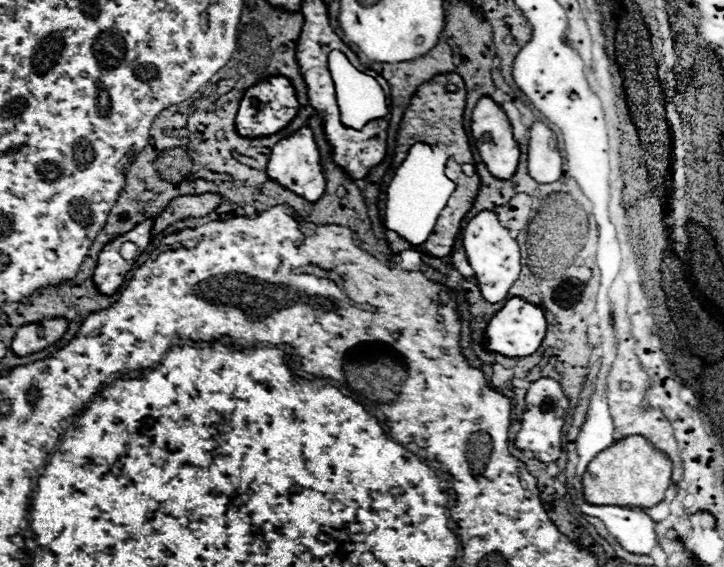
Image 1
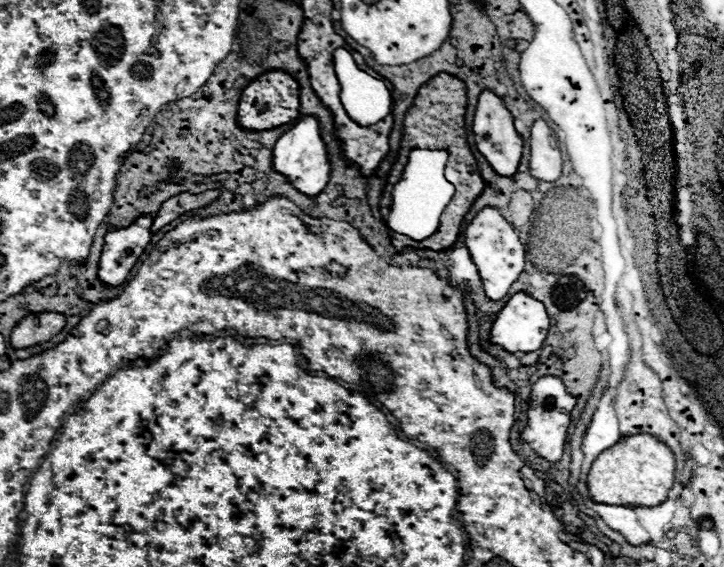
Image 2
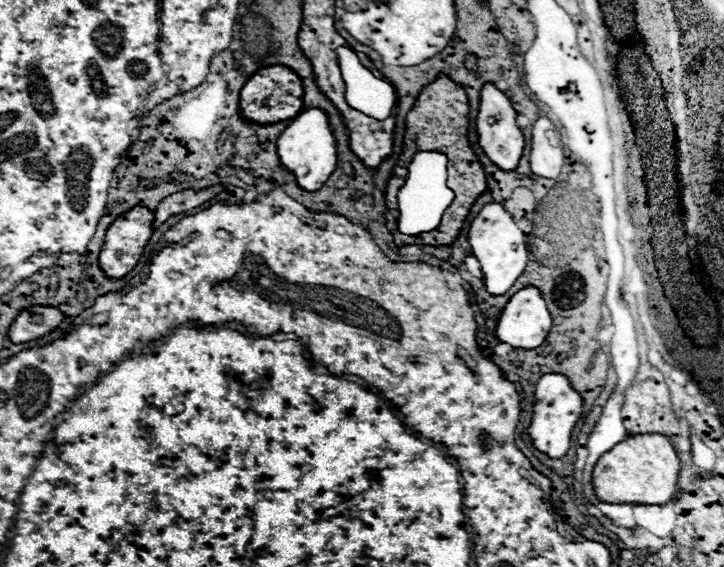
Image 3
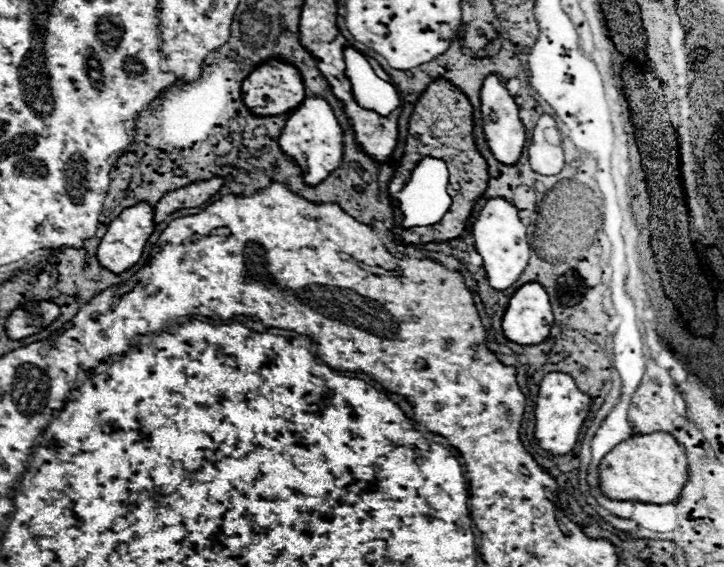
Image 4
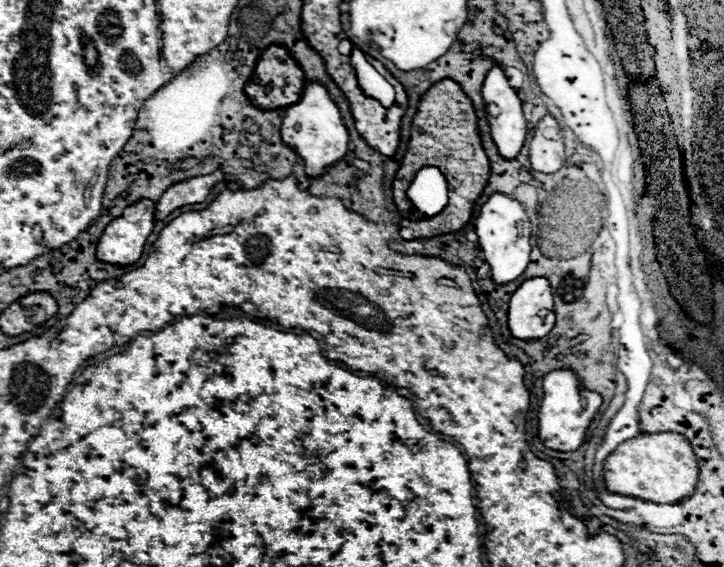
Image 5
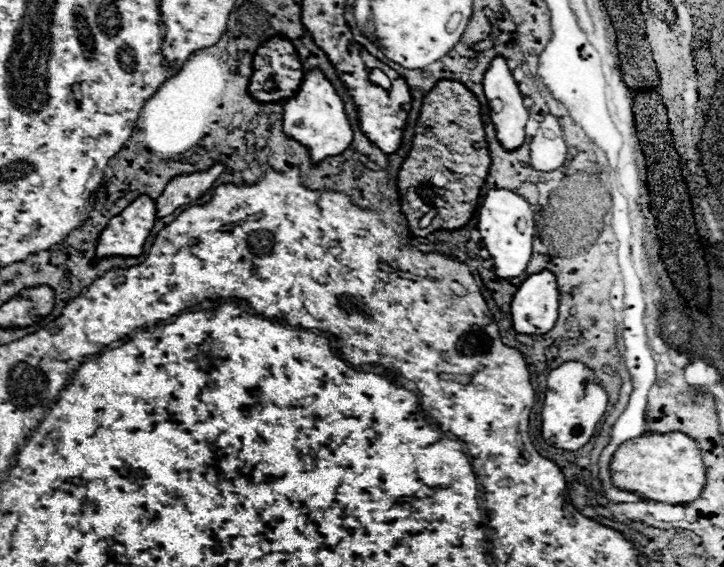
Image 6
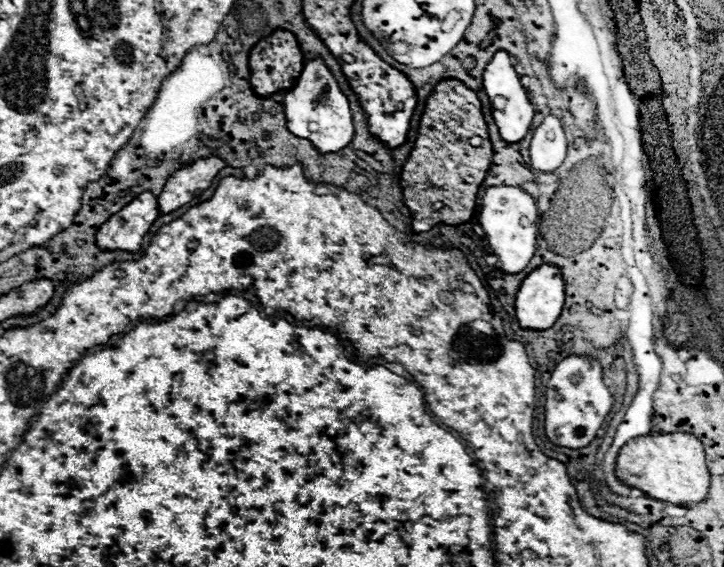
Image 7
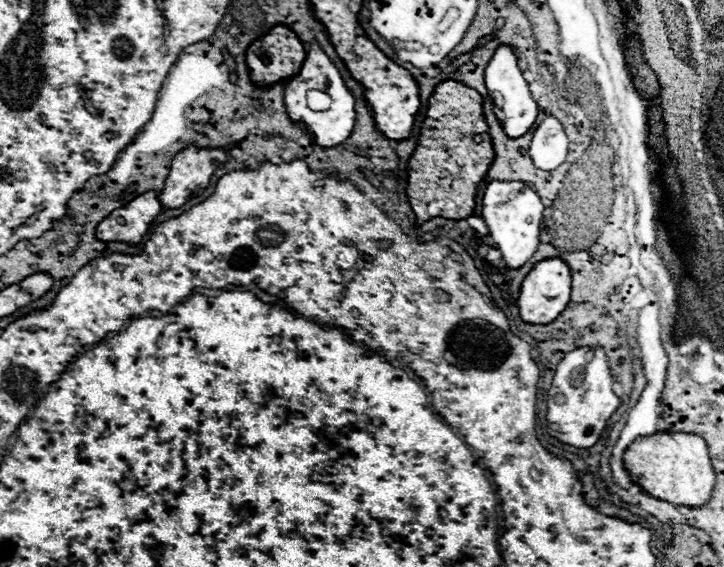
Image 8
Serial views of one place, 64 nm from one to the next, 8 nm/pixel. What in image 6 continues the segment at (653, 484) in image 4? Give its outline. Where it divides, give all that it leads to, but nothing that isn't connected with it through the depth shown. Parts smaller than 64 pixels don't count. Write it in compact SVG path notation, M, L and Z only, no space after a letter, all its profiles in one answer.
M682 432L644 434L638 440L628 440L618 448L618 452L614 452L610 474L614 486L666 504L694 502L706 486L706 470L700 460L700 448Z

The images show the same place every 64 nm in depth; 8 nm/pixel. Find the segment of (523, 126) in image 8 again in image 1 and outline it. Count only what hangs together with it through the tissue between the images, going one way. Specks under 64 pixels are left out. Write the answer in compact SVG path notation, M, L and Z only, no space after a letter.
M482 96L472 112L472 136L476 138L476 150L482 156L484 164L488 166L488 170L500 178L500 180L508 180L514 176L516 168L518 168L518 160L520 160L520 146L514 140L512 134L512 124L506 116L506 112L490 98L490 96Z

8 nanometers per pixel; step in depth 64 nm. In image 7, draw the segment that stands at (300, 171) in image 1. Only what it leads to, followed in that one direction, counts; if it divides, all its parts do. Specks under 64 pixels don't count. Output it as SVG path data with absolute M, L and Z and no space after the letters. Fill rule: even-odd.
M320 56L304 64L302 74L298 76L298 82L284 94L284 114L286 114L286 124L290 132L294 132L300 138L310 140L322 154L344 148L354 136L350 102L346 94L340 90L334 74L328 70L328 66L324 64ZM314 96L324 96L326 104L314 106L312 102Z

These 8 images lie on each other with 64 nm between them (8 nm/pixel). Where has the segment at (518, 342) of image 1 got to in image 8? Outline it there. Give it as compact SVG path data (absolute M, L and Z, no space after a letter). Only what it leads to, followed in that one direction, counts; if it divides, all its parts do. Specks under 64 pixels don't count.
M546 258L540 260L534 270L524 278L518 298L520 314L526 322L532 324L548 324L560 316L560 312L568 306L572 292L572 270L562 258Z

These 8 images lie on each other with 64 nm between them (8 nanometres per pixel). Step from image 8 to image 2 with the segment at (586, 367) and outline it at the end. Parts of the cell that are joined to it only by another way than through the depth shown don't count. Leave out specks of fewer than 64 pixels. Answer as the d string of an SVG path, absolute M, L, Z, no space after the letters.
M542 376L532 386L532 406L528 412L528 426L522 432L522 438L530 444L530 448L550 462L558 462L562 458L566 446L568 426L572 422L570 412L576 406L576 398L566 390L564 382L558 376Z

